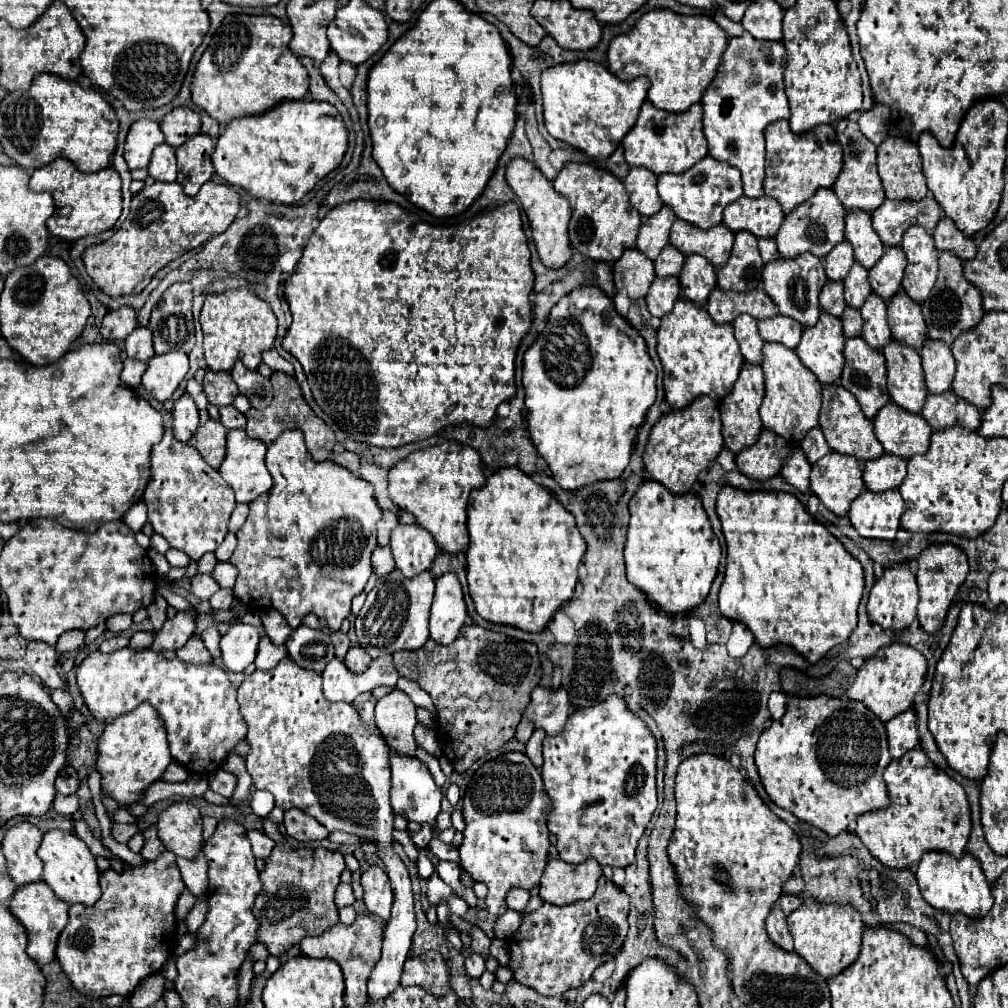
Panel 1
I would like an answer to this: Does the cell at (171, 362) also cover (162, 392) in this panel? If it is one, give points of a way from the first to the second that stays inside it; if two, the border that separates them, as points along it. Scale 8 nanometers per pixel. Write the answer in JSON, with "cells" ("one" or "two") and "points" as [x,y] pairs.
{"cells":"one","points":[[164,385]]}

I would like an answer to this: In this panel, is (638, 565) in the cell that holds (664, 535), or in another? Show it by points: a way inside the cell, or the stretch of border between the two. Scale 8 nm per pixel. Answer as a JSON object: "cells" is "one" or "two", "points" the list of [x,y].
{"cells":"one","points":[[634,563]]}

